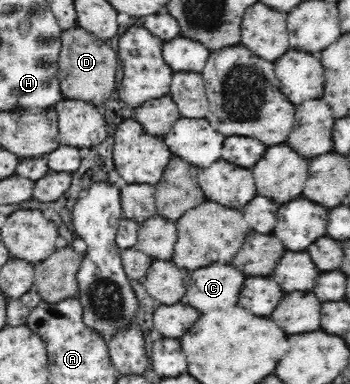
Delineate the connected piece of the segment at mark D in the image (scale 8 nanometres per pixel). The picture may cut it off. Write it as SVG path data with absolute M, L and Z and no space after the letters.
M79 27L62 30L61 53L58 59L58 80L62 97L65 100L83 100L93 106L101 105L111 97L115 89L115 73L117 73L117 57L105 40Z

